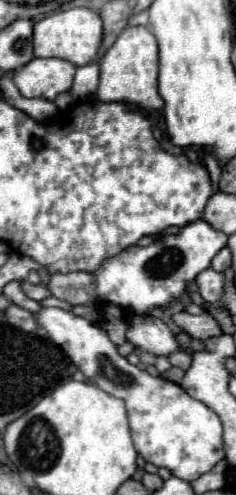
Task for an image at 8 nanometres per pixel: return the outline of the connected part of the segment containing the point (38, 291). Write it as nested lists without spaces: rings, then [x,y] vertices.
[[[25,280],[21,286],[23,286],[23,292],[25,292],[29,298],[37,300],[37,302],[41,302],[41,300],[45,300],[45,298],[51,296],[51,292],[49,292],[49,288],[47,288],[45,284],[37,284],[37,286],[33,286],[33,284],[29,284],[29,282]]]

